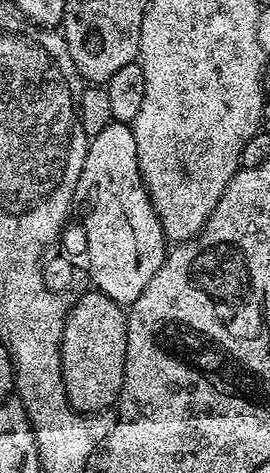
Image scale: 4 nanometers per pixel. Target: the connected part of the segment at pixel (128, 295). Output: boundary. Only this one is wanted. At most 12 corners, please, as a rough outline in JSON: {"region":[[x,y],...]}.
{"region":[[130,124],[90,138],[73,198],[92,286],[132,305],[167,240]]}

